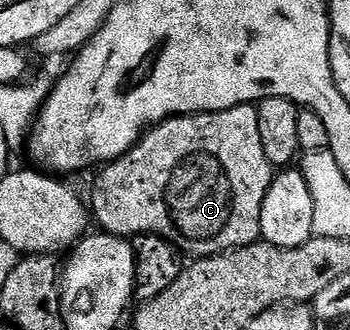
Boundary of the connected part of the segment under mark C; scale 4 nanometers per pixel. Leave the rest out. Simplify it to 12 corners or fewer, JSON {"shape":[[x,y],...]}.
{"shape":[[254,105],[171,116],[104,165],[108,235],[262,239]]}

